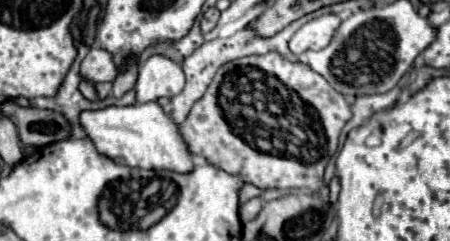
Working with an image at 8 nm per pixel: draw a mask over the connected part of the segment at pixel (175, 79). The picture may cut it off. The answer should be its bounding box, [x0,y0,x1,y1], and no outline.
[134,56,184,104]

